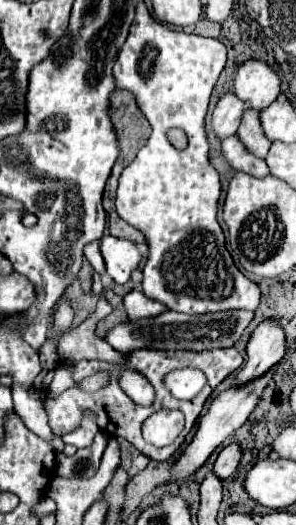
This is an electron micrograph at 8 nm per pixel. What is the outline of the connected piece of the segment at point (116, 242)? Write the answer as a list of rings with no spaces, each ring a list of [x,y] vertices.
[[[112,235],[102,237],[102,257],[106,261],[108,275],[118,283],[126,285],[130,281],[132,271],[138,267],[142,255],[138,247],[126,239],[118,239]]]

